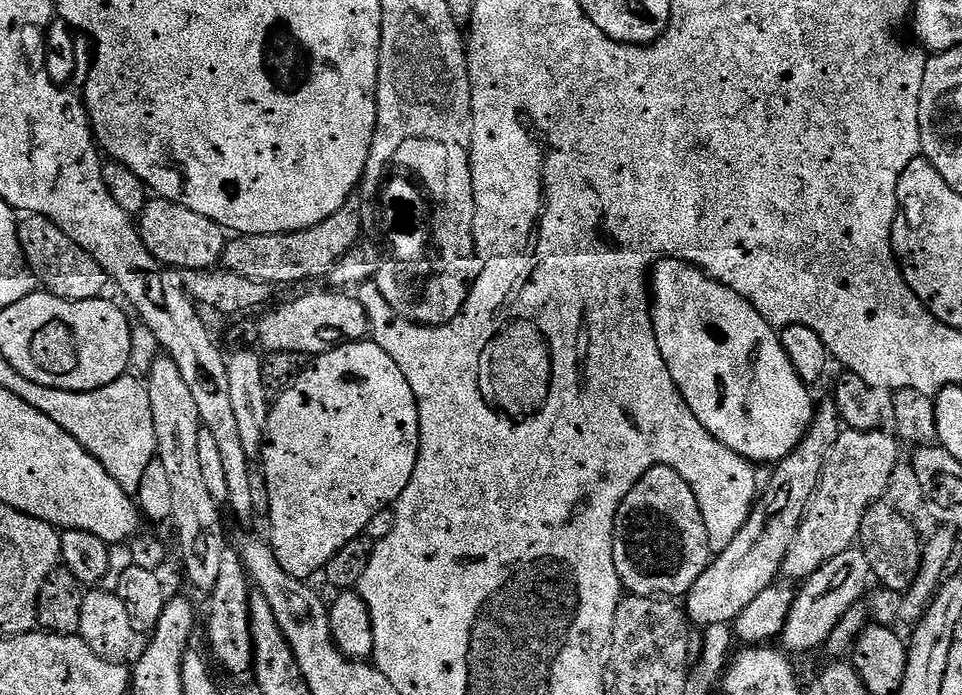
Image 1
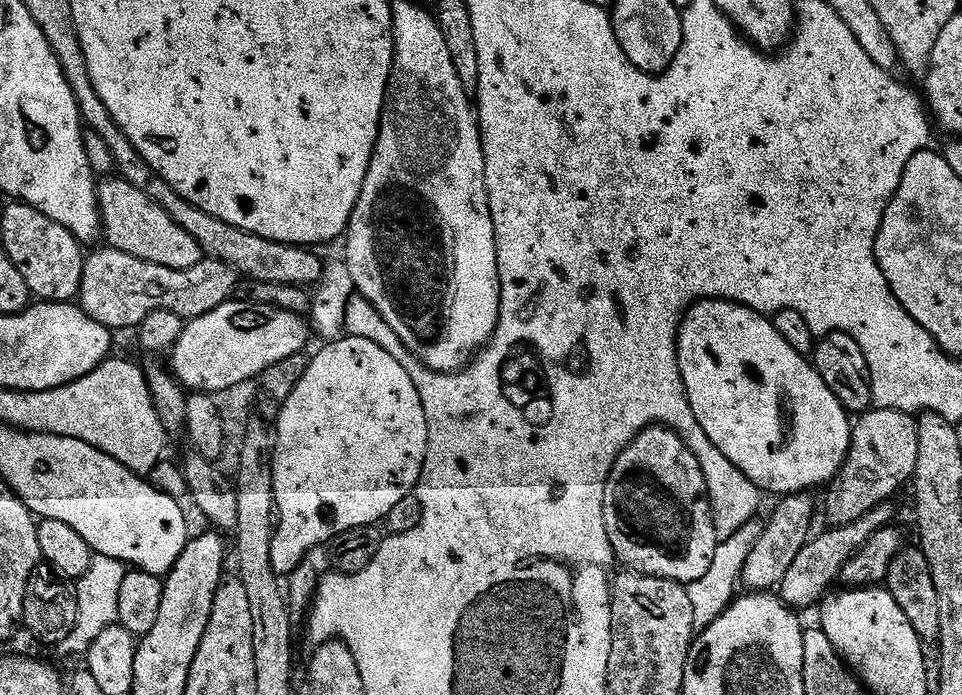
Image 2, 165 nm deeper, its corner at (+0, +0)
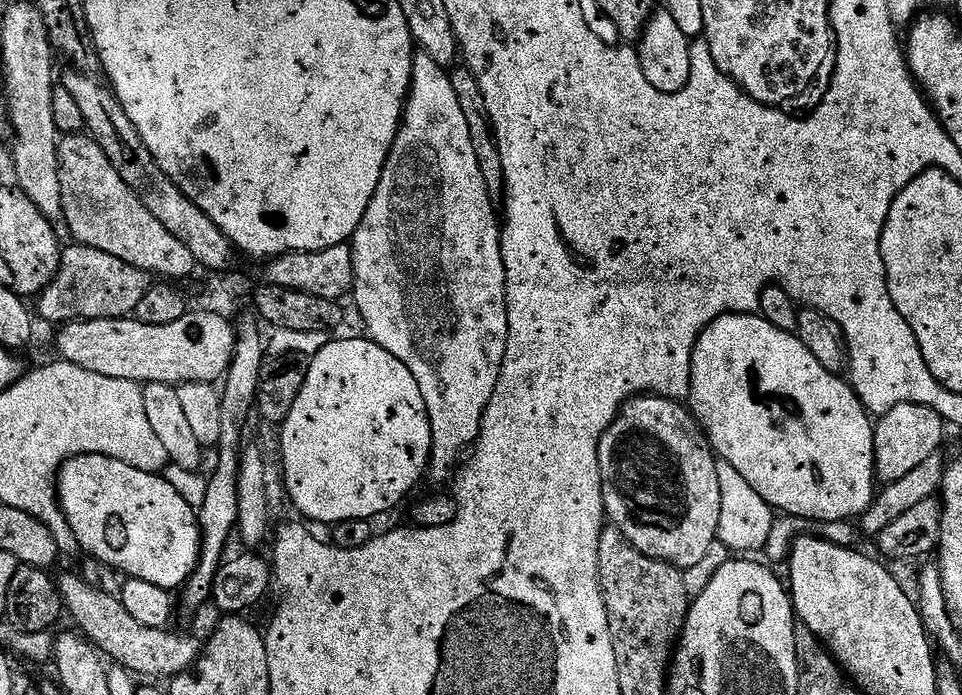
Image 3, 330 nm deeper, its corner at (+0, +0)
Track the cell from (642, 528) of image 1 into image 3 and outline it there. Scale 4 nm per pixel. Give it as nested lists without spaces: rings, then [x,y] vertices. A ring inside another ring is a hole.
[[[651,394],[632,397],[620,409],[620,413],[616,416],[616,421],[609,426],[606,434],[600,439],[598,462],[600,463],[600,473],[604,476],[604,511],[607,519],[642,554],[667,564],[673,564],[675,568],[685,570],[697,565],[705,557],[711,544],[718,540],[718,518],[722,510],[722,490],[718,490],[718,457],[712,451],[712,443],[701,430],[696,417],[681,401],[668,400],[665,396],[653,396]]]

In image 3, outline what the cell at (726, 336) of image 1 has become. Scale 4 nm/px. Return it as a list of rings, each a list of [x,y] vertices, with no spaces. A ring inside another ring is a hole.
[[[728,312],[725,316],[719,316],[698,338],[694,346],[692,355],[692,377],[690,378],[690,394],[687,403],[690,405],[690,411],[696,417],[701,430],[712,443],[712,451],[723,463],[734,466],[758,494],[777,513],[789,512],[792,516],[801,516],[804,520],[847,520],[863,517],[868,507],[878,491],[878,481],[876,478],[876,459],[874,458],[874,420],[870,413],[864,409],[863,402],[856,396],[856,392],[851,383],[843,375],[826,370],[795,332],[778,330],[778,326],[770,326],[764,317],[759,314],[749,314],[747,312]]]

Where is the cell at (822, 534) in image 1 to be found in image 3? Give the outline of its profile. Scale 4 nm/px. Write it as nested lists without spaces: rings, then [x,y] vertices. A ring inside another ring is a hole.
[[[921,404],[894,406],[885,416],[874,424],[874,458],[876,459],[876,478],[881,485],[898,482],[898,478],[910,474],[917,466],[922,466],[926,458],[941,451],[946,422],[934,410]]]

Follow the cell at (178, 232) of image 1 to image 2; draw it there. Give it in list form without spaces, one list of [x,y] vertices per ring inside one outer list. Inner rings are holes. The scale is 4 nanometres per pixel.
[[[104,178],[99,181],[96,193],[100,203],[102,236],[107,247],[134,254],[134,258],[142,258],[158,266],[170,266],[170,270],[190,270],[198,266],[200,260],[205,259],[204,251],[200,249],[198,242],[186,230],[182,230],[182,226],[178,226],[178,222],[174,222],[174,218],[162,206],[158,206],[158,202],[154,202],[142,190],[138,190],[138,186],[126,182],[123,178]]]

